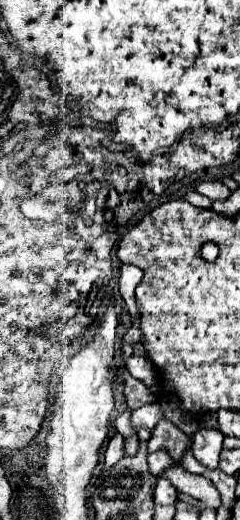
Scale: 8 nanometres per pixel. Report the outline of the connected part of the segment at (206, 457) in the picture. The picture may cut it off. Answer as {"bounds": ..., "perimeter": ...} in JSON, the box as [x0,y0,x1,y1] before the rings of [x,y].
{"bounds":[192,426,224,468],"perimeter":[[[200,426],[198,432],[194,432],[192,438],[194,438],[192,440],[192,454],[194,454],[194,458],[200,464],[204,464],[206,468],[218,468],[224,436],[216,428]]]}

